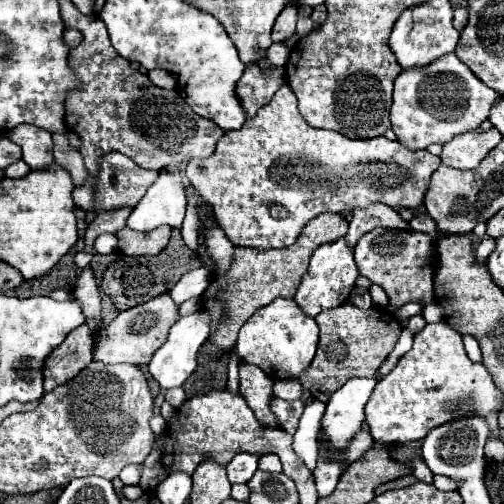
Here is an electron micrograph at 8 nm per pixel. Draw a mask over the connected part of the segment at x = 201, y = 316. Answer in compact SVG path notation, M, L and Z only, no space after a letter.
M200 309L192 315L186 315L186 317L180 317L174 327L170 329L170 335L168 335L168 341L166 345L162 345L152 361L148 363L148 369L150 369L150 375L160 383L162 389L172 389L172 387L180 387L188 377L190 373L196 369L196 355L198 355L198 349L202 347L202 343L208 339L208 333L210 333L210 313L206 313L206 309Z

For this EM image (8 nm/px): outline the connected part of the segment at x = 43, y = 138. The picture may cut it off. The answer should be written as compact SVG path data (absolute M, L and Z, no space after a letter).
M18 125L6 135L20 145L22 159L30 165L30 169L46 169L52 165L52 133L32 125Z

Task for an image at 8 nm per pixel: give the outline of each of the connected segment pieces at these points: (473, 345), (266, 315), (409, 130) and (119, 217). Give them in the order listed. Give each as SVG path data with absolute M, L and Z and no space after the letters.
M464 335L462 339L464 339L464 347L466 347L468 357L470 357L474 363L478 363L478 361L482 359L482 355L480 355L480 347L478 347L478 341L476 341L474 337L468 337L468 335Z
M278 297L270 305L258 309L240 329L236 353L242 363L258 365L272 379L296 379L314 359L318 345L318 325L306 317L294 299Z
M454 53L442 55L440 59L432 61L426 67L410 67L402 71L394 81L394 97L392 97L392 109L390 109L390 123L392 131L396 133L396 139L410 151L426 149L432 143L448 143L452 137L460 133L474 131L490 117L492 105L500 99L500 95L486 87Z
M130 209L106 211L106 213L96 215L96 219L88 225L86 235L84 235L86 247L92 247L94 241L96 241L96 237L102 235L102 233L116 233L116 231L120 231L122 227L126 227L126 219L128 219L128 215L130 215Z

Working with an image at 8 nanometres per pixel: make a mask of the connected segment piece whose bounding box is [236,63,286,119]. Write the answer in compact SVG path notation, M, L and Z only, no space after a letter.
M256 63L246 65L246 71L244 71L242 79L238 81L236 93L242 101L242 107L246 109L248 119L254 117L260 107L270 103L270 99L280 89L280 85L286 85L284 67L276 67L274 71L264 75L264 71Z

